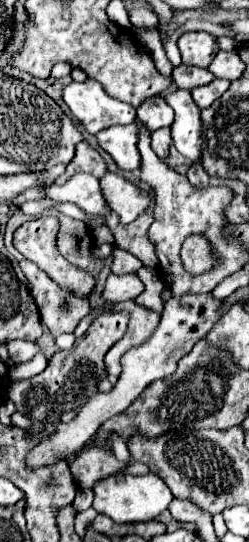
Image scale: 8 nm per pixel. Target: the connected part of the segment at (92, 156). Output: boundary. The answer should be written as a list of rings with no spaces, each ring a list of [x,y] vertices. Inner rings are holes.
[[[82,140],[78,146],[76,146],[76,156],[74,160],[68,164],[66,172],[55,181],[55,184],[63,185],[66,180],[70,180],[74,174],[78,172],[86,172],[86,174],[92,174],[96,178],[102,178],[106,172],[108,172],[108,166],[104,162],[104,158],[98,154],[98,150],[94,150],[86,140]]]

